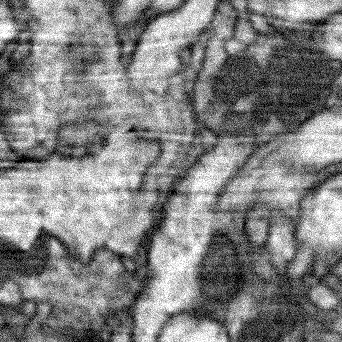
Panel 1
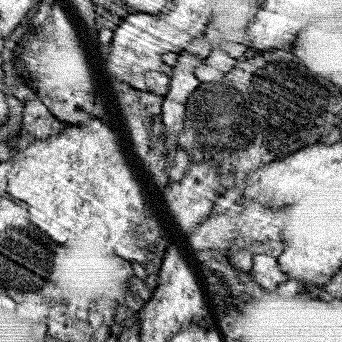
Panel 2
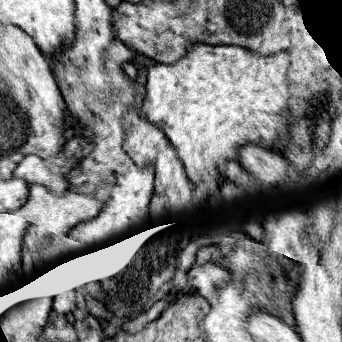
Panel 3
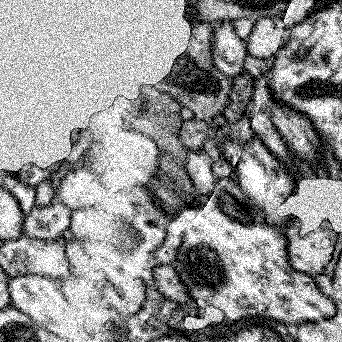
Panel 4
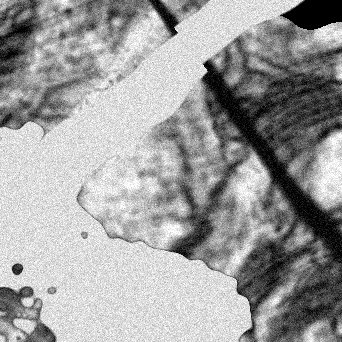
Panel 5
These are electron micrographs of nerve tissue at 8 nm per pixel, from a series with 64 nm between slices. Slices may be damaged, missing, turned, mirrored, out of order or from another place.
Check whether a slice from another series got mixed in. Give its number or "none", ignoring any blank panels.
4

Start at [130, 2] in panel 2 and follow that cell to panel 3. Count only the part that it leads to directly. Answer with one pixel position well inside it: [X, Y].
[276, 339]

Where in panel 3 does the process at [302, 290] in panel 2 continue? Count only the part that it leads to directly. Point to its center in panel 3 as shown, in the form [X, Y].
[4, 167]

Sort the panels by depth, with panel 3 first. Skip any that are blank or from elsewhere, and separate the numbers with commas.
3, 5, 1, 2

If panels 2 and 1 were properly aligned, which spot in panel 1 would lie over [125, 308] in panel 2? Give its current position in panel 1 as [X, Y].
[117, 301]

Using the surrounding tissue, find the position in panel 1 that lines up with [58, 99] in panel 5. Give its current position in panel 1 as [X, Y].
[70, 137]

